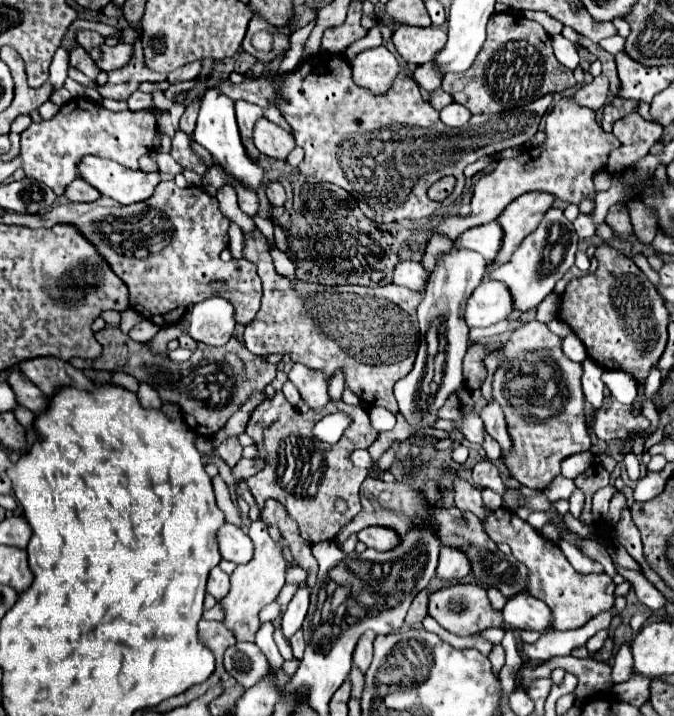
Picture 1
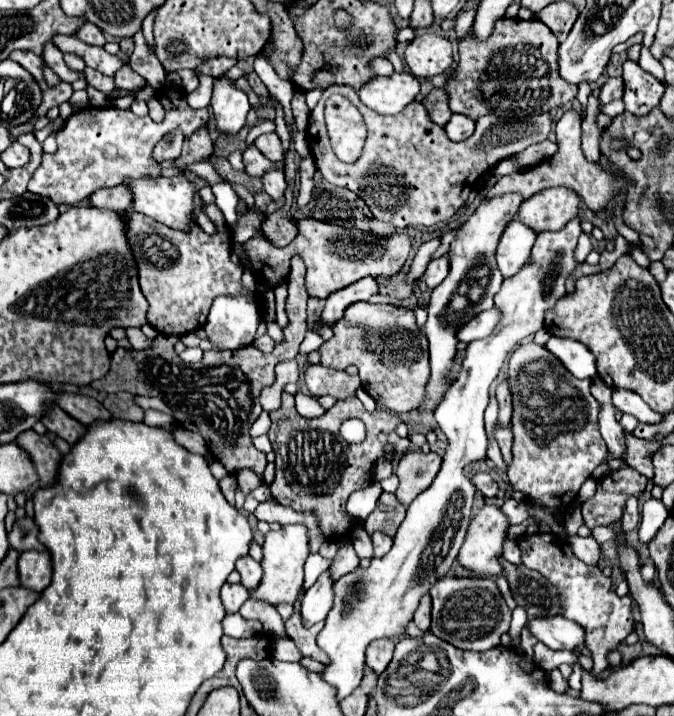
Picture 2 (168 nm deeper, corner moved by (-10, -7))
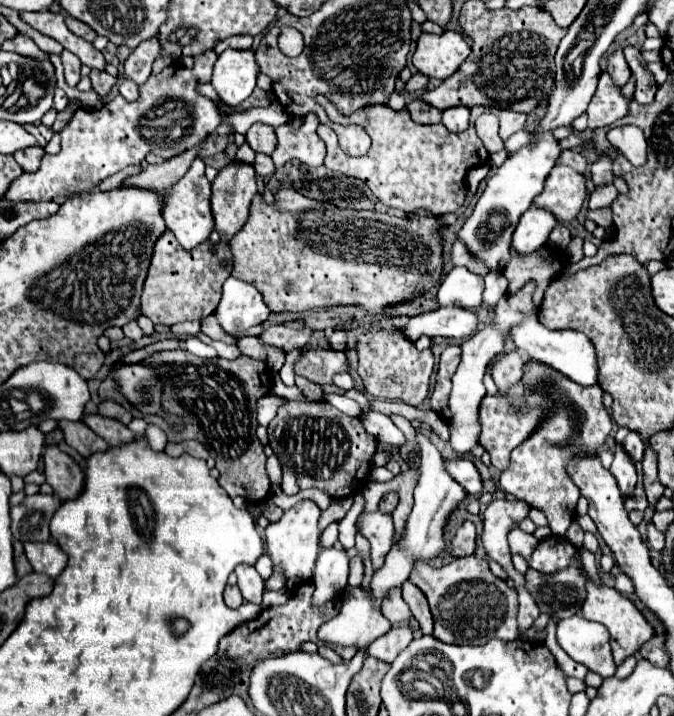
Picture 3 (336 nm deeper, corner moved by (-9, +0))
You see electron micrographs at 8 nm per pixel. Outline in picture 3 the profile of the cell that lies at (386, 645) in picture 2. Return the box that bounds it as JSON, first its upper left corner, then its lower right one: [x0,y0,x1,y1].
[367,627,413,663]

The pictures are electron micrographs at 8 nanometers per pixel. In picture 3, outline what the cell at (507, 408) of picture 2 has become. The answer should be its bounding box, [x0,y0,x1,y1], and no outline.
[493,351,523,393]

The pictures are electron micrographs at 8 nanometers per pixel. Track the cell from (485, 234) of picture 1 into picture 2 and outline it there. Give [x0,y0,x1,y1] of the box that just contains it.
[496,220,538,278]

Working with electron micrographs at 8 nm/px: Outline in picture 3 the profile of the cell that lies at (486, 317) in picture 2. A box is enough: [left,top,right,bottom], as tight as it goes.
[403,307,479,341]

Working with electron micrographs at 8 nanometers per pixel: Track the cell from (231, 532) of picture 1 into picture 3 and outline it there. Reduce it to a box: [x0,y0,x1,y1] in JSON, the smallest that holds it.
[235,565,263,605]

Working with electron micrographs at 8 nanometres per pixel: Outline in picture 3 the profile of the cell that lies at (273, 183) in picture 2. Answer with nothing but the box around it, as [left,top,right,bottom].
[253,153,277,177]

